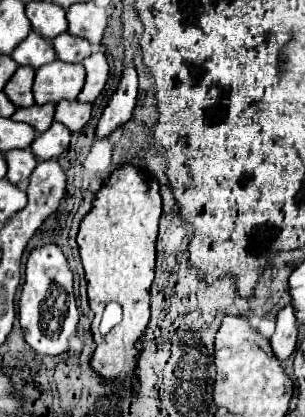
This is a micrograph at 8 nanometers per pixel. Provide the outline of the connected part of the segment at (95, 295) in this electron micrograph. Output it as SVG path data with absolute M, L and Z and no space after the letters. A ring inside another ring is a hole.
M125 164L103 180L103 186L93 200L93 208L81 220L77 244L85 268L89 304L95 312L91 330L97 350L91 358L91 366L107 382L119 384L131 380L135 384L133 368L139 356L135 344L141 340L149 324L149 288L155 270L155 238L159 216L159 182L145 170ZM107 302L119 302L123 306L123 320L107 334L101 334L99 322Z

